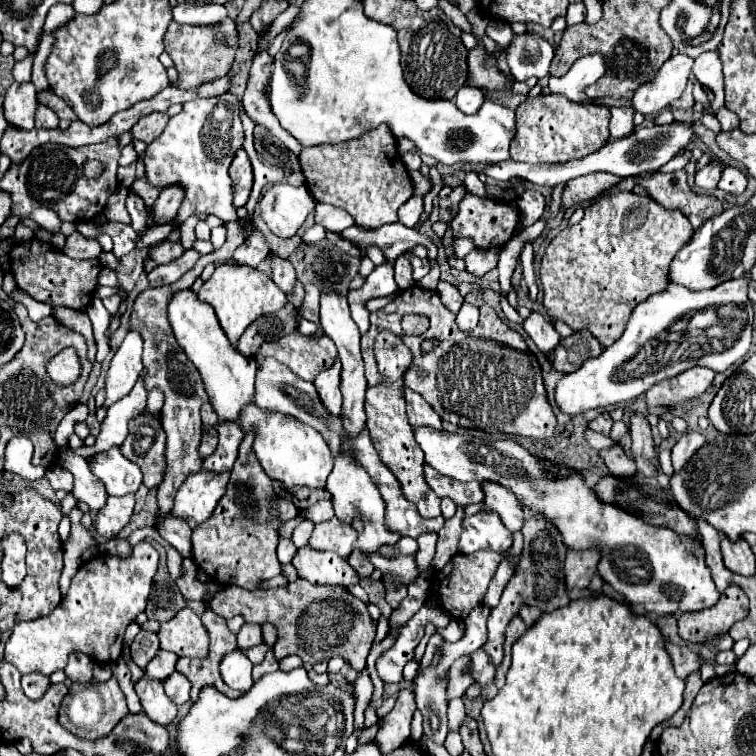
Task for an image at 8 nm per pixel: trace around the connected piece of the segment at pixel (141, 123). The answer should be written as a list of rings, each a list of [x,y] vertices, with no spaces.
[[[152,112],[152,114],[140,118],[134,124],[134,128],[130,130],[130,134],[132,134],[134,140],[142,140],[142,142],[150,144],[156,136],[160,136],[164,132],[168,120],[170,120],[170,116],[166,112]]]

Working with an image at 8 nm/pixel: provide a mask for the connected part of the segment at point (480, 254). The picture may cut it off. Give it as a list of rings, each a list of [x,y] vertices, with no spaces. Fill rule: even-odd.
[[[492,246],[492,248],[486,248],[486,250],[472,250],[464,262],[466,262],[466,270],[476,274],[476,276],[482,276],[486,272],[490,272],[496,264],[498,264],[498,256],[500,256],[500,250],[502,246]]]

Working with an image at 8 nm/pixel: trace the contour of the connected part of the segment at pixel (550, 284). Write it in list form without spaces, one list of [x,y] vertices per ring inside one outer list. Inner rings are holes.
[[[624,190],[598,196],[594,204],[584,208],[584,218],[576,226],[564,228],[546,248],[540,266],[540,286],[544,290],[546,312],[552,316],[552,320],[564,320],[572,330],[588,326],[604,348],[614,344],[622,336],[634,306],[646,300],[650,294],[666,290],[670,282],[670,262],[692,238],[692,234],[694,228],[686,214],[660,206],[648,194]]]

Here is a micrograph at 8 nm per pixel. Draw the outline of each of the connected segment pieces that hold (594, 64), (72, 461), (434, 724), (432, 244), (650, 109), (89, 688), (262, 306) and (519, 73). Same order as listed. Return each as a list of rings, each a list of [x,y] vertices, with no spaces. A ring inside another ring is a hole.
[[[588,54],[588,56],[578,58],[572,64],[572,68],[568,70],[566,76],[562,76],[562,78],[550,78],[548,88],[554,94],[566,96],[568,100],[584,102],[584,100],[590,100],[584,90],[588,86],[592,86],[598,78],[602,78],[604,72],[606,72],[606,68],[604,68],[602,54]]]
[[[66,448],[64,452],[66,452],[64,468],[74,474],[74,490],[72,490],[74,498],[78,502],[86,502],[92,512],[98,512],[106,504],[106,498],[108,498],[108,492],[106,492],[102,480],[98,480],[90,472],[88,462],[84,458],[74,456],[70,448]]]
[[[428,668],[414,680],[416,706],[424,716],[424,736],[436,744],[446,742],[448,718],[446,718],[446,680],[436,680],[434,670]]]
[[[400,222],[394,224],[384,224],[380,228],[364,228],[364,226],[352,226],[340,232],[340,238],[354,242],[360,248],[368,248],[368,246],[378,246],[384,256],[388,260],[398,258],[400,254],[404,254],[406,250],[422,244],[428,248],[428,258],[436,259],[438,254],[438,246],[436,240],[432,236],[424,236],[420,230],[416,228],[408,228]]]
[[[674,54],[660,70],[654,80],[642,84],[632,98],[634,110],[642,114],[658,114],[668,104],[678,100],[690,80],[694,60],[686,54]]]
[[[110,678],[108,682],[88,682],[88,684],[72,684],[58,712],[58,721],[66,730],[80,738],[102,738],[106,736],[122,716],[128,714],[126,698],[116,682]]]
[[[218,264],[212,278],[206,280],[204,286],[198,290],[198,296],[202,296],[202,300],[216,308],[218,322],[234,346],[242,336],[242,330],[246,330],[258,316],[276,312],[288,302],[286,294],[274,284],[268,274],[258,268],[246,268],[238,264]]]
[[[534,32],[514,36],[514,40],[508,46],[508,66],[514,80],[548,76],[552,58],[554,48]]]

